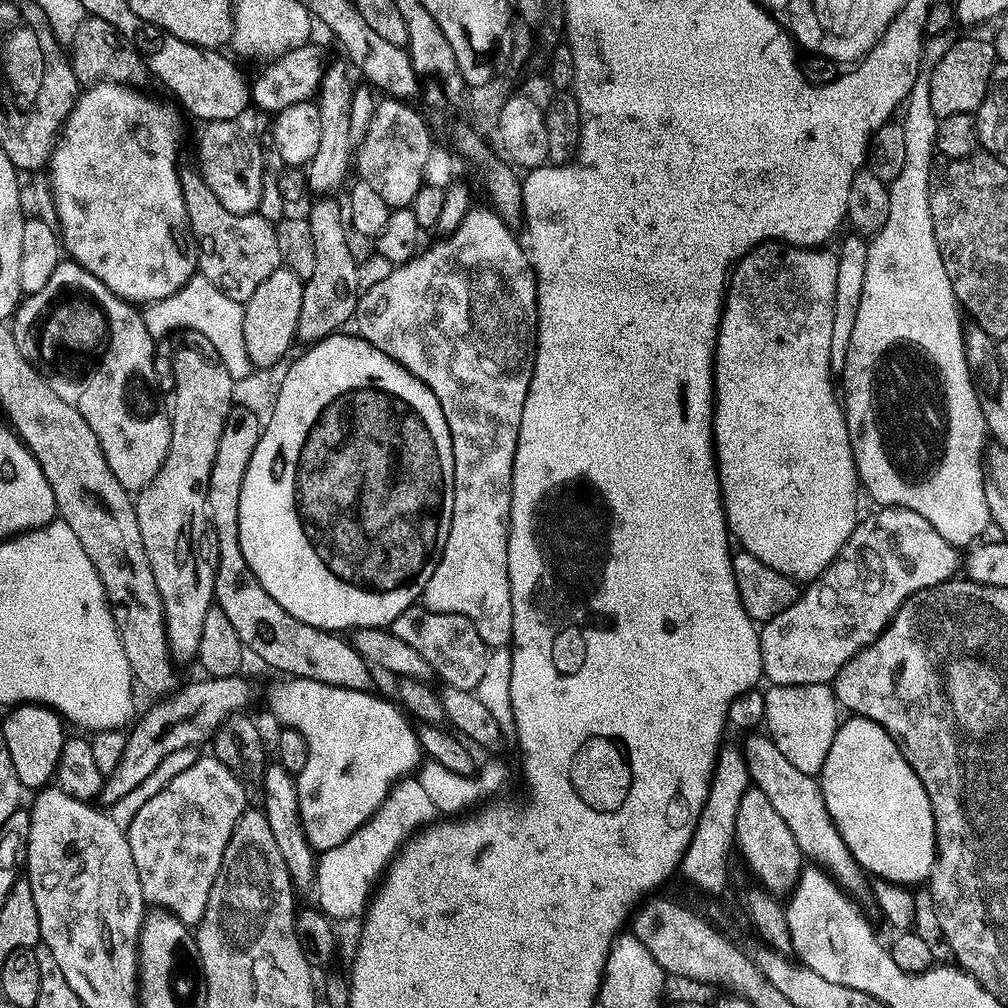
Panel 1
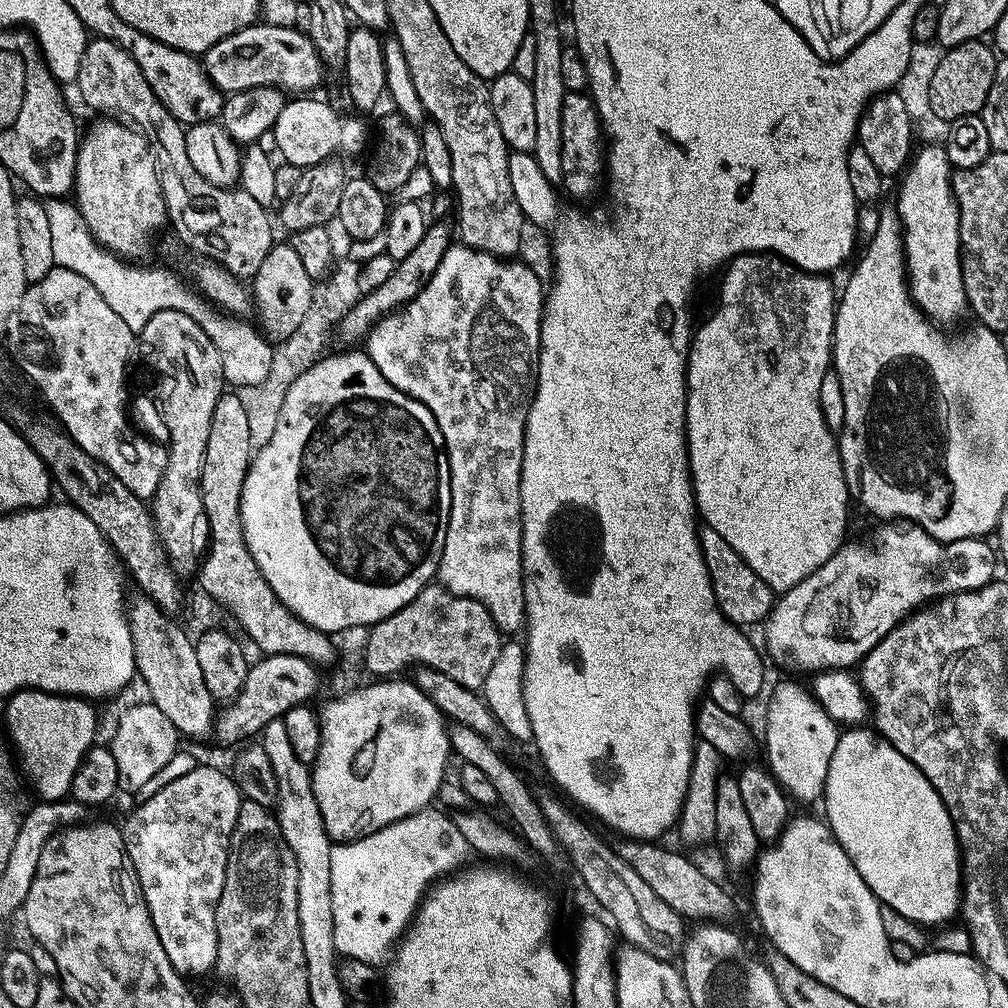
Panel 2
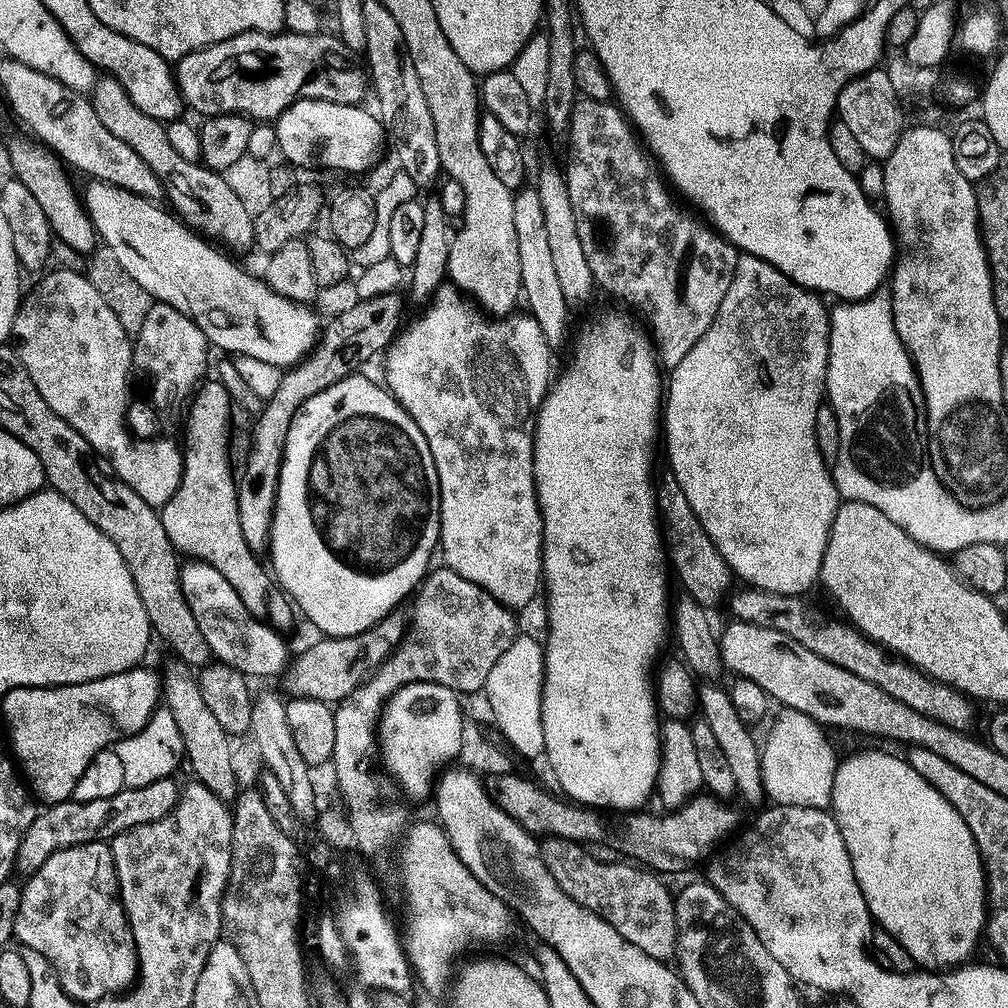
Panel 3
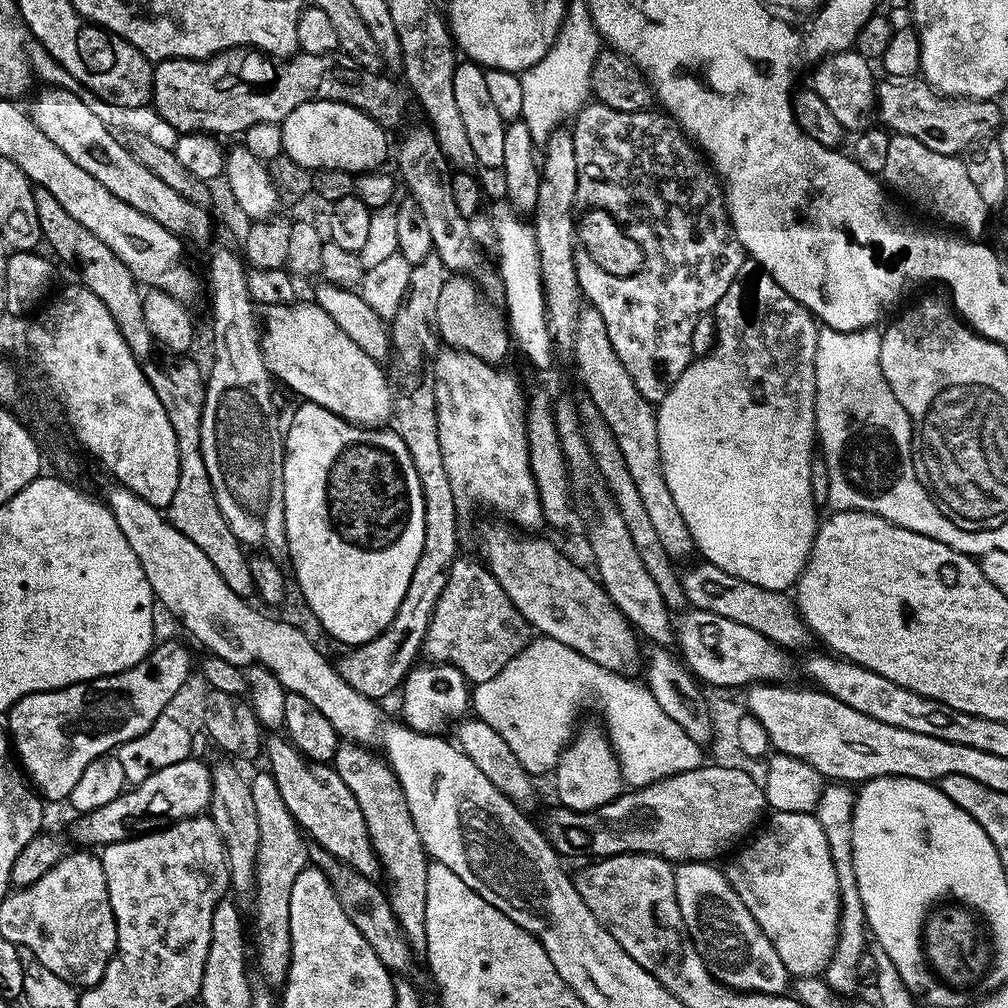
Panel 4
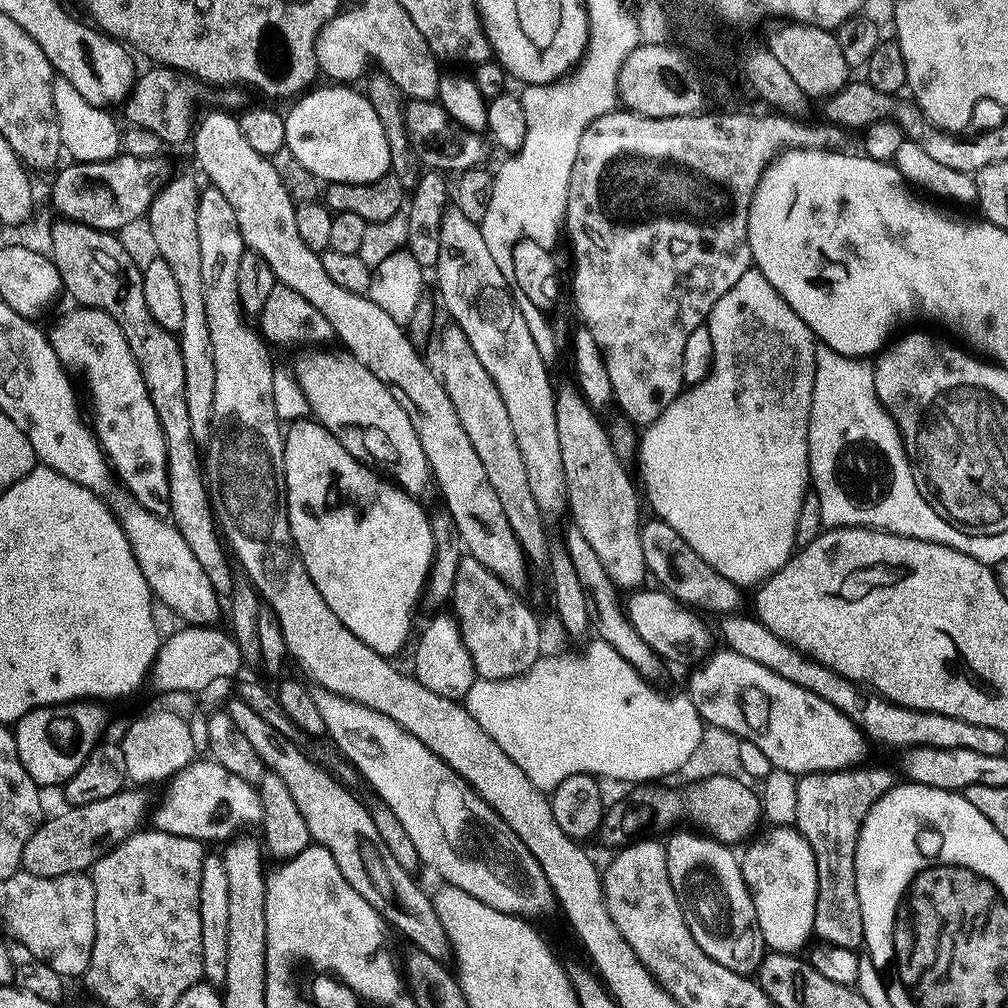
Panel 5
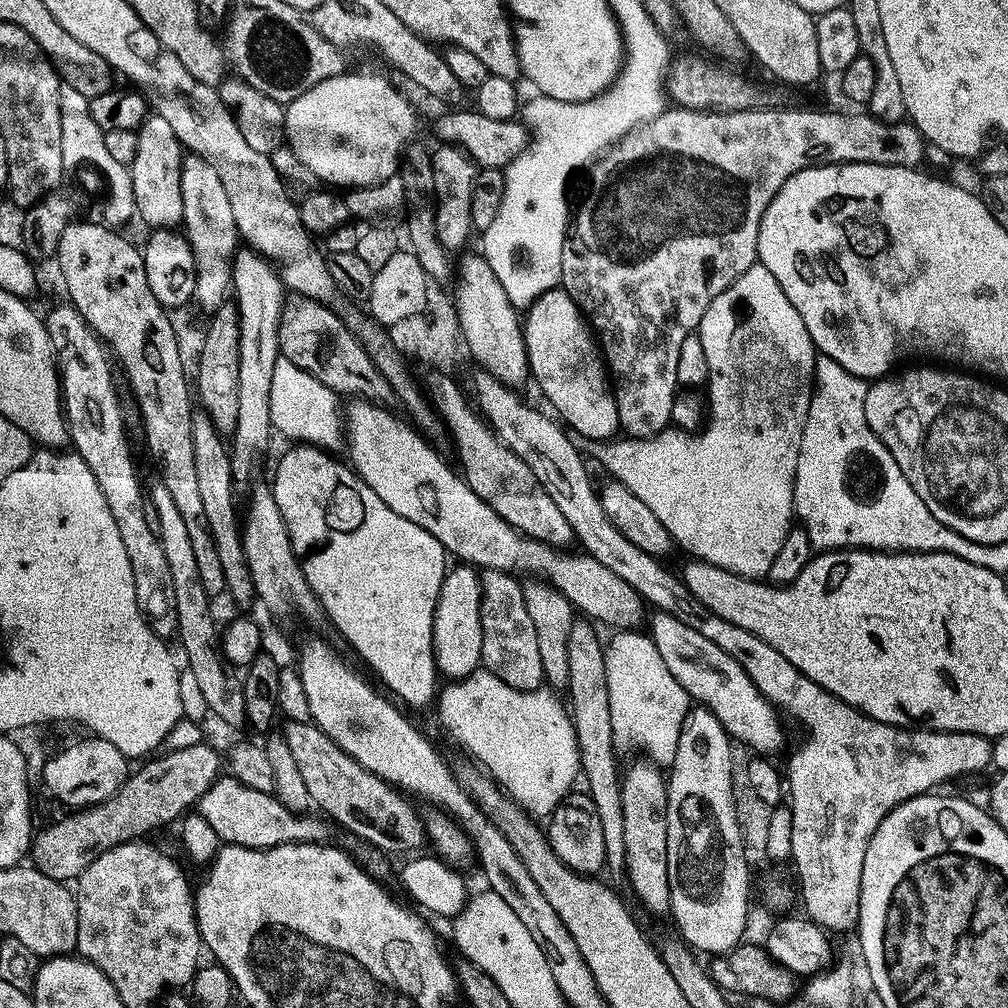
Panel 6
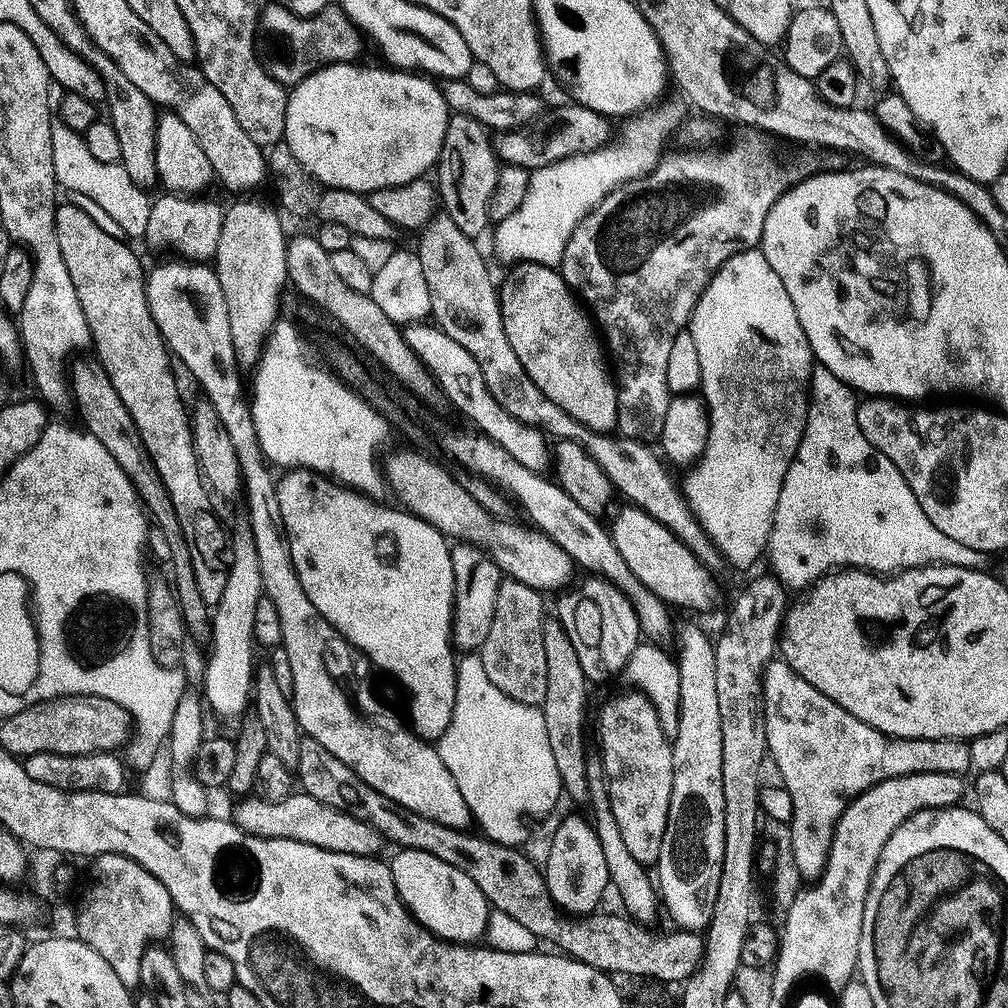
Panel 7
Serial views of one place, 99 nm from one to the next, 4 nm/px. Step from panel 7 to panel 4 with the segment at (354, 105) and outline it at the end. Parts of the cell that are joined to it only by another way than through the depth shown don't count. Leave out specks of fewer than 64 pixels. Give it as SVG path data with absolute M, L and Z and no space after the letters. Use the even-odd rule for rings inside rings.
M318 102L317 104L307 104L302 106L298 110L294 110L294 114L290 114L290 118L286 118L282 125L284 130L284 155L289 156L298 163L298 165L311 170L313 173L320 171L342 171L351 173L369 173L375 172L377 170L383 169L384 163L390 160L390 152L388 156L388 136L389 133L385 129L380 127L378 122L371 120L366 114L362 114L357 110L357 108L351 108L345 104L335 104L334 102Z

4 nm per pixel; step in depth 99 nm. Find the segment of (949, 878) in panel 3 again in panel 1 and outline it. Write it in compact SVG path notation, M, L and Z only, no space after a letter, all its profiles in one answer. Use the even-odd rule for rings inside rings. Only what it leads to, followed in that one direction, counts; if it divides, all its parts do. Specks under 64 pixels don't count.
M848 718L843 721L834 738L834 746L830 746L830 754L826 758L826 766L822 775L819 777L819 783L825 794L826 810L830 812L830 818L840 831L842 838L845 840L845 846L852 855L853 861L857 865L861 864L866 871L872 876L877 876L877 881L893 886L924 886L932 879L932 871L937 862L936 854L936 819L930 798L918 778L918 774L906 762L906 758L900 753L900 747L894 742L894 738L878 722L873 720L861 720L859 718Z

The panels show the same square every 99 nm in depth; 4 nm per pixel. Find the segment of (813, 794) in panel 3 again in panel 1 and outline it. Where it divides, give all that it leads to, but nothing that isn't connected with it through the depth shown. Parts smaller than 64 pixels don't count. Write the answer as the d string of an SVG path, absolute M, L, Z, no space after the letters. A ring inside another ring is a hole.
M826 684L769 687L765 695L765 714L767 735L783 757L802 773L819 777L842 723L842 709L836 700L835 687Z

